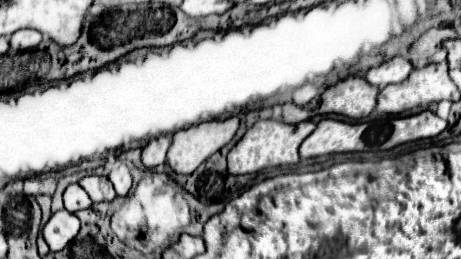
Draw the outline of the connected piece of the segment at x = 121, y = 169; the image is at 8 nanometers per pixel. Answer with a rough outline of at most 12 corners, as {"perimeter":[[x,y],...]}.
{"perimeter":[[118,164],[110,182],[118,196],[128,196],[132,174],[126,164]]}

